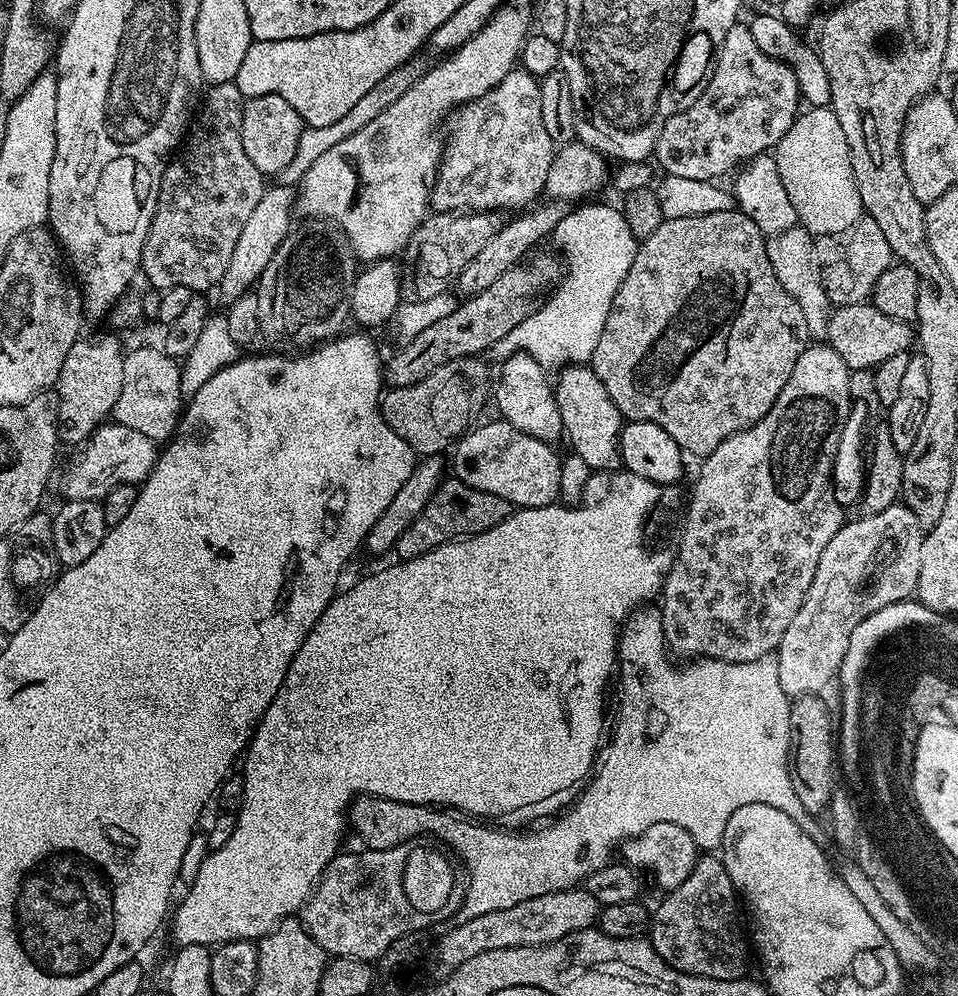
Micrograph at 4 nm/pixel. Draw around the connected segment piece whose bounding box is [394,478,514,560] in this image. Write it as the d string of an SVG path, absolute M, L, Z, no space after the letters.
M448 478L441 483L438 491L426 502L422 514L398 538L394 552L400 560L409 560L439 544L449 544L452 540L462 540L466 536L477 536L494 526L498 522L511 516L514 506L506 498L498 498L498 494L486 494L486 490L474 490L459 478Z

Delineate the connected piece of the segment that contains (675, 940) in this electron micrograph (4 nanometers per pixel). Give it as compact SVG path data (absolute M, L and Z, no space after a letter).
M716 854L701 855L688 871L688 877L669 892L672 893L654 908L650 916L652 949L671 968L691 976L718 980L747 977L750 944L744 941L738 893L723 859Z

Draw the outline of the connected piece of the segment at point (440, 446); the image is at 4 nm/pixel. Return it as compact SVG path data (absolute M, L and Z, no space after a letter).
M480 356L454 358L414 386L388 388L380 402L384 421L417 453L444 454L448 447L449 451L473 427L472 419L483 410L484 403L489 403L490 380L488 384L488 368L482 361Z

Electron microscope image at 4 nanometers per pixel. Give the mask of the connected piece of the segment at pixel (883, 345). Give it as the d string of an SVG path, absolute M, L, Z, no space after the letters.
M865 302L831 309L826 343L842 354L842 362L846 362L850 370L872 370L877 364L886 362L886 358L908 352L914 344L914 332L905 321L890 318L876 309L873 303Z

